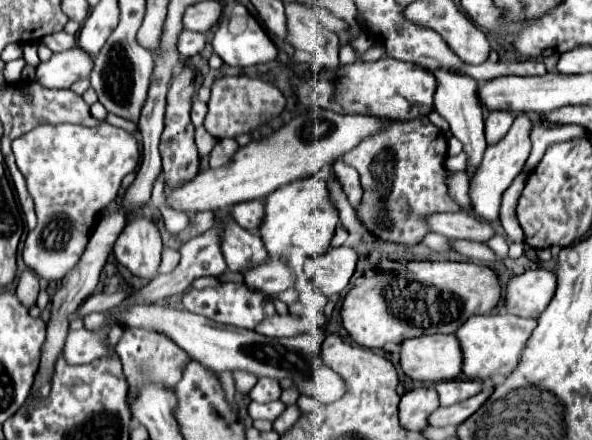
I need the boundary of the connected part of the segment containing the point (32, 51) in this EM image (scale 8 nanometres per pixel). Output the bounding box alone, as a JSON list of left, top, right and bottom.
[23,44,40,67]

